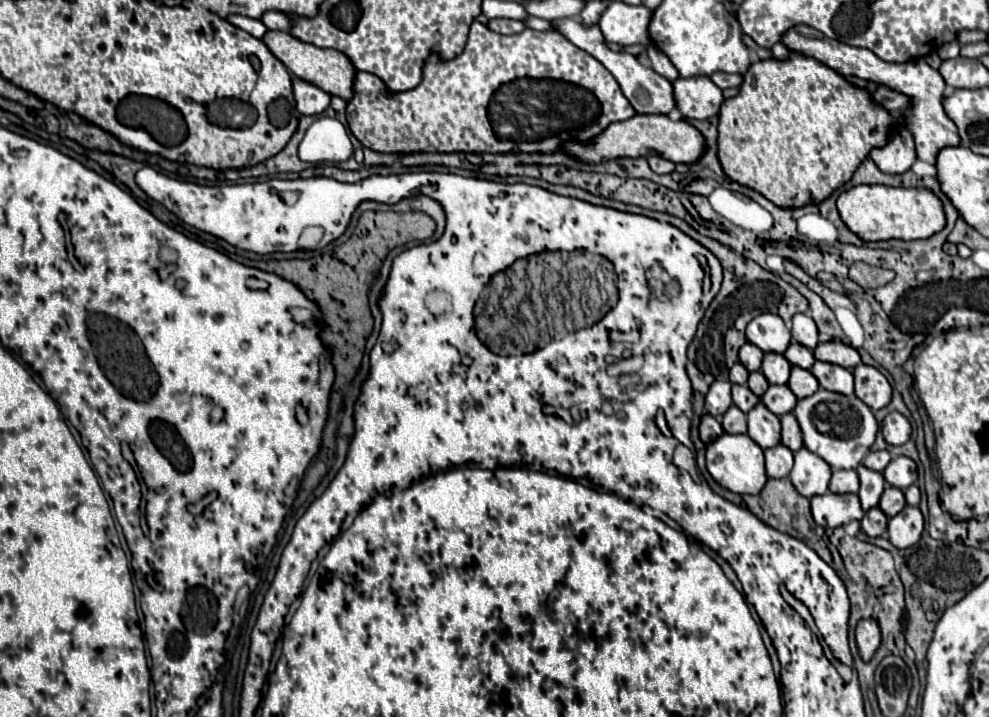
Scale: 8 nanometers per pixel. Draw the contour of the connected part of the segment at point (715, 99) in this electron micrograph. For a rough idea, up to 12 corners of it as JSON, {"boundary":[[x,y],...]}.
{"boundary":[[709,77],[673,81],[687,119],[719,113],[723,91]]}

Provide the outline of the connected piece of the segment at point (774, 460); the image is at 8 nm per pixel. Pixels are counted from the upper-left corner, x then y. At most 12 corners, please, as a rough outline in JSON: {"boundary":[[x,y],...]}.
{"boundary":[[783,445],[765,449],[767,475],[787,477],[793,451]]}

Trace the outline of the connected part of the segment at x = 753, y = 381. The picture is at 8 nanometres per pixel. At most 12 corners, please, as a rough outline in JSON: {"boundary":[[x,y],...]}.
{"boundary":[[761,371],[749,375],[749,389],[763,397],[769,383]]}

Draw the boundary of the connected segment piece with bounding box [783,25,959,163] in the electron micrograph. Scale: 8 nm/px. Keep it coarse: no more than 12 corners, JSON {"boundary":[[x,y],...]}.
{"boundary":[[807,25],[783,43],[843,77],[909,97],[901,111],[917,157],[935,163],[959,145],[945,115],[947,91],[925,59],[881,61]]}

